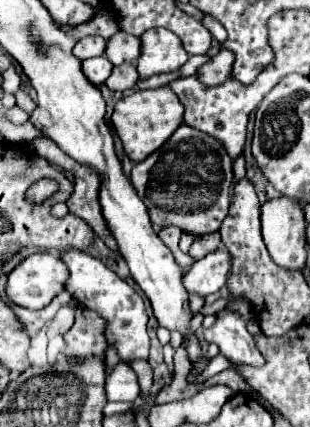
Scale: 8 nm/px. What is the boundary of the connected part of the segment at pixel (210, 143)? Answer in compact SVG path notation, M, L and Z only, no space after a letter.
M186 124L174 132L174 138L158 154L150 154L146 162L138 162L130 172L130 182L146 204L152 224L160 228L166 224L178 226L194 236L220 230L230 206L232 180L232 158L222 148L222 142Z

